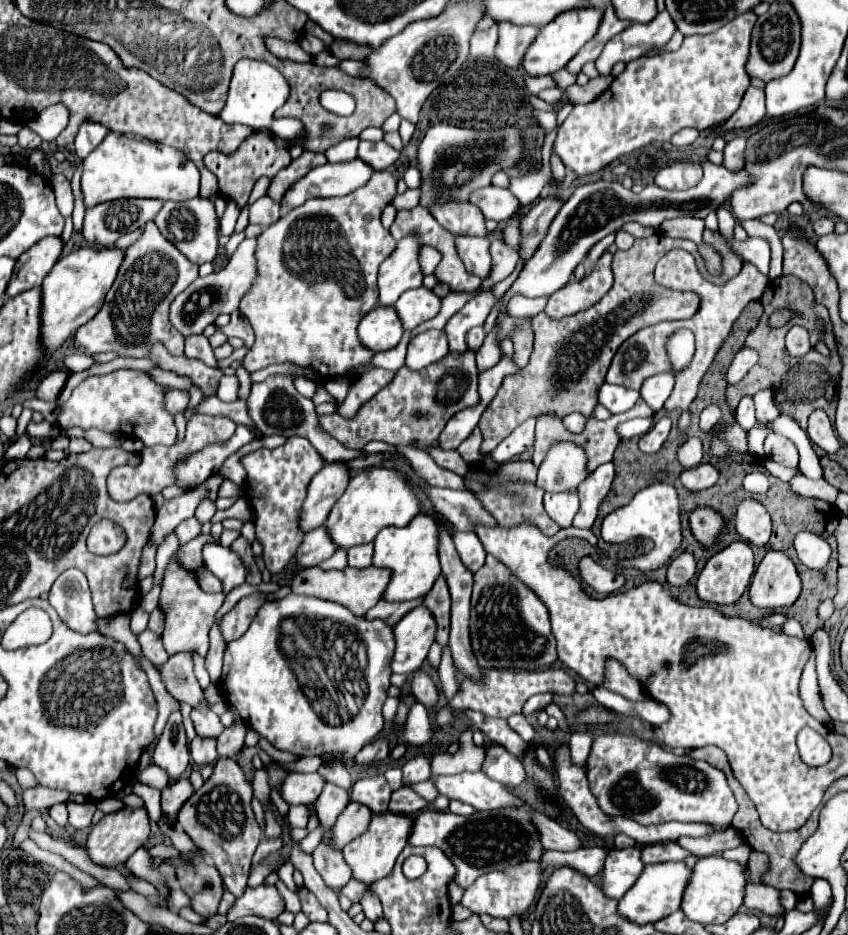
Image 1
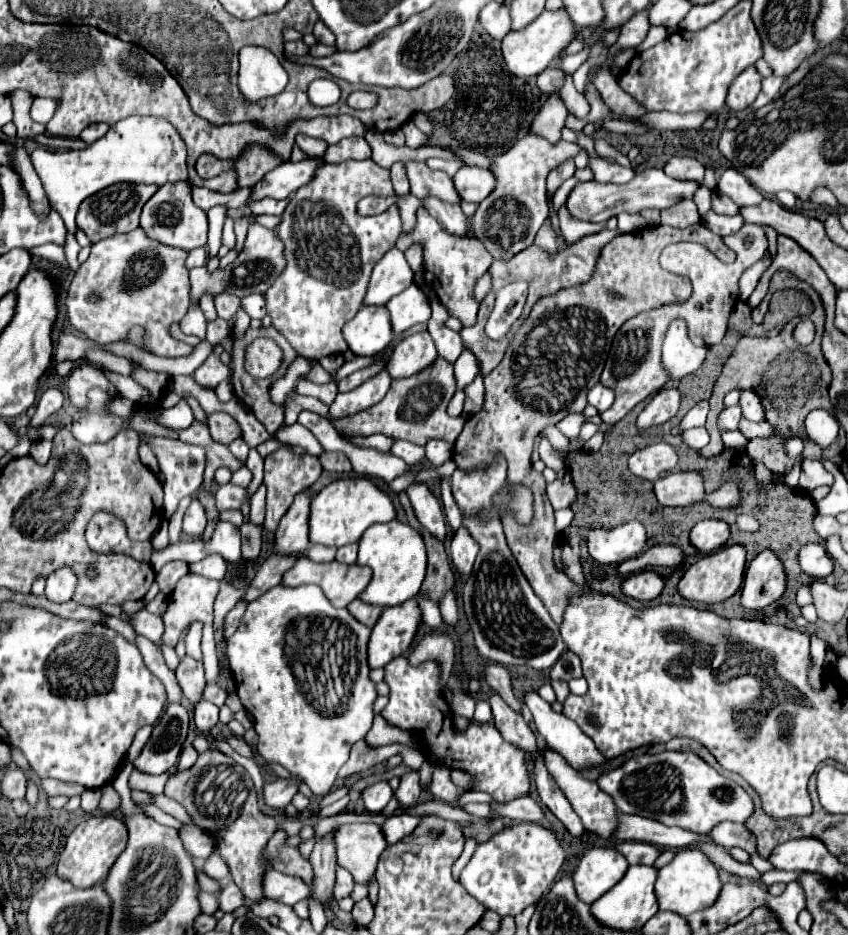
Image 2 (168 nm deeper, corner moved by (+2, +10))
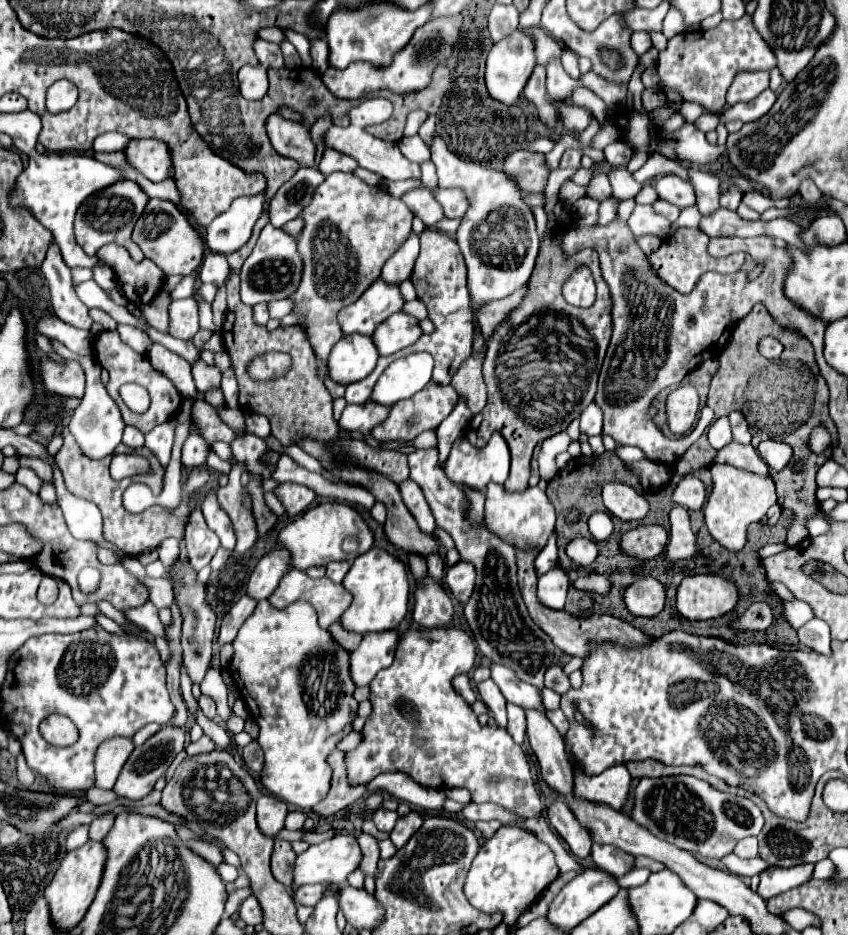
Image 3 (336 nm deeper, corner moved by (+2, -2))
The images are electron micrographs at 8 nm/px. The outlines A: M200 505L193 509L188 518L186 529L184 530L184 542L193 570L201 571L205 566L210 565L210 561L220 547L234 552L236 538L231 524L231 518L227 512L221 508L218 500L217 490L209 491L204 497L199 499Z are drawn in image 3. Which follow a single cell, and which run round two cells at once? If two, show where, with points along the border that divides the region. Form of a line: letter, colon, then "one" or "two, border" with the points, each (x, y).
A: two, border (199, 505), (204, 521), (215, 533), (220, 546)

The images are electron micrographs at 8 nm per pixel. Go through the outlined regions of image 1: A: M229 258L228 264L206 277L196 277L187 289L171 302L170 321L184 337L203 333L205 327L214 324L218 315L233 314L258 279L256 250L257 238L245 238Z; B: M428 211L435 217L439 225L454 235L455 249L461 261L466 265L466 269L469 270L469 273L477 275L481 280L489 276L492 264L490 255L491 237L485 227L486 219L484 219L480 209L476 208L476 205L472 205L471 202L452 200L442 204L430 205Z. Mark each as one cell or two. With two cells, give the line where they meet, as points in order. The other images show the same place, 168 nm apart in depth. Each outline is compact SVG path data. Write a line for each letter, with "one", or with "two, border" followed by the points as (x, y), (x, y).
A: one
B: two, border (454, 236), (465, 233), (472, 236), (489, 237)

